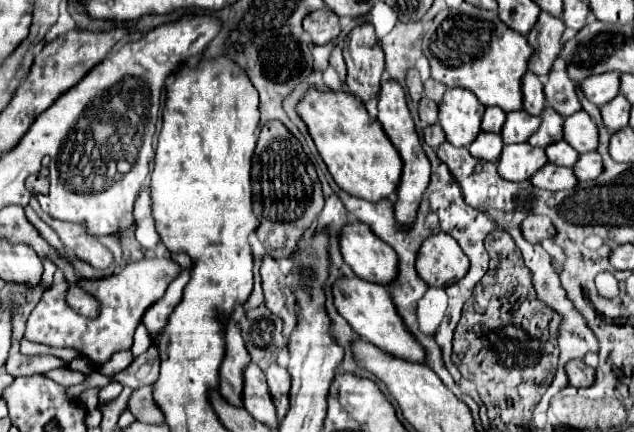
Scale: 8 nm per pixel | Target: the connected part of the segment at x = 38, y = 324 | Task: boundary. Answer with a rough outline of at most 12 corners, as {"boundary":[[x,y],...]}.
{"boundary":[[172,259],[126,263],[78,285],[96,319],[54,283],[26,321],[24,339],[78,349],[90,365],[132,347],[142,315],[178,275]]}

